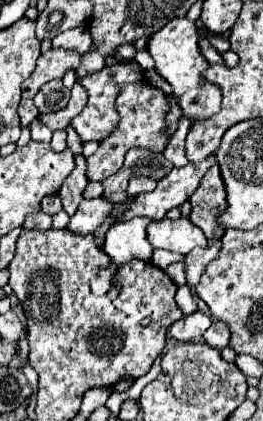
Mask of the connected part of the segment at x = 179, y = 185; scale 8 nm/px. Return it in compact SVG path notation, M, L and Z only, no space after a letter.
M211 154L211 158L205 158L199 164L187 164L183 168L173 168L163 180L159 180L157 188L147 194L135 196L135 200L129 204L129 208L123 214L123 220L135 218L135 216L147 216L153 220L163 220L165 214L181 206L191 198L191 194L197 190L203 174L217 164L217 154Z

